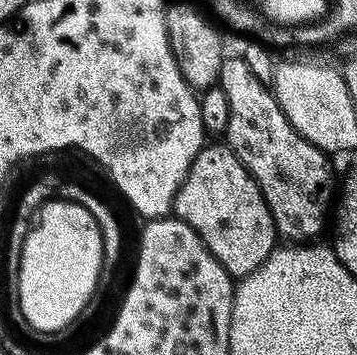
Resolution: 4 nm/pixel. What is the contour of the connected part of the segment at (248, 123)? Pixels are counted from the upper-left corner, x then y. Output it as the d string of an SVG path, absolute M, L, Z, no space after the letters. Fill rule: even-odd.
M226 56L221 64L219 88L231 106L231 123L227 123L224 140L257 180L273 216L278 238L285 243L309 243L320 238L317 236L325 229L325 216L328 213L330 216L335 201L333 165L329 162L332 160L291 127L272 88L255 79L251 67L243 63L241 56Z

